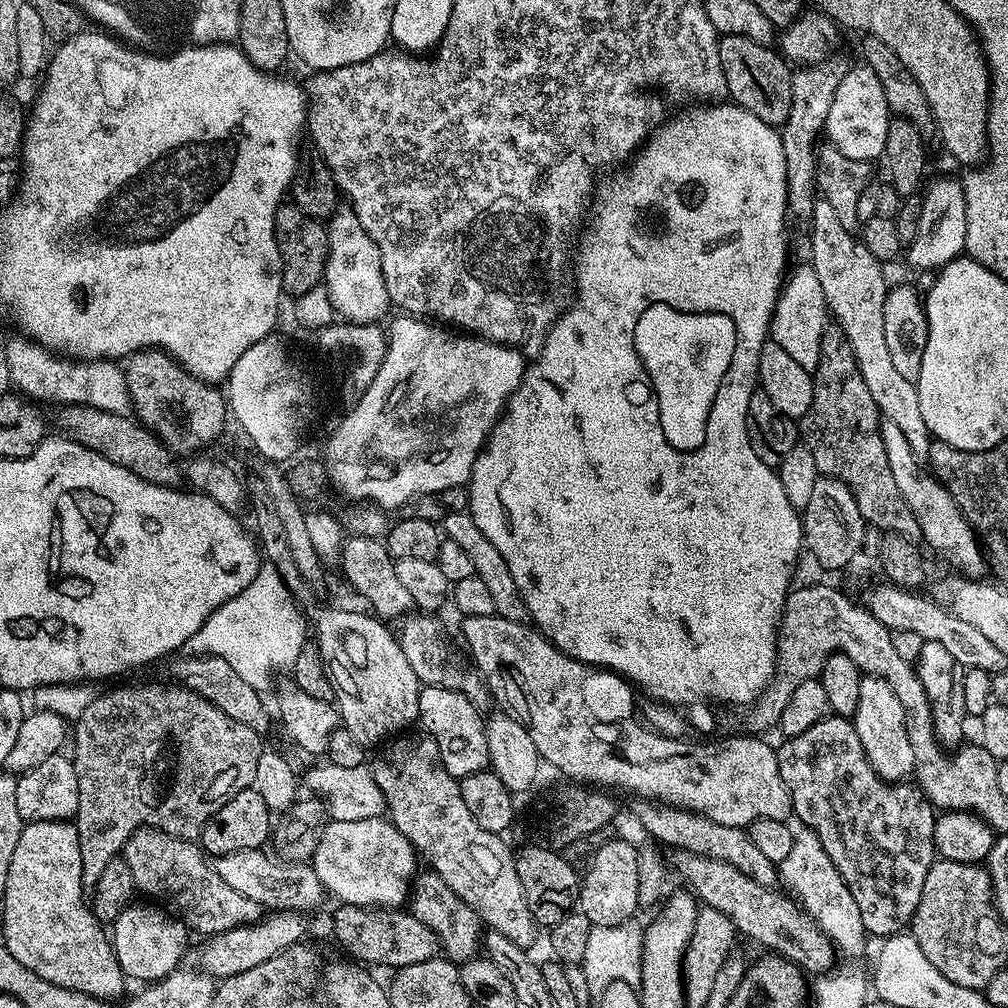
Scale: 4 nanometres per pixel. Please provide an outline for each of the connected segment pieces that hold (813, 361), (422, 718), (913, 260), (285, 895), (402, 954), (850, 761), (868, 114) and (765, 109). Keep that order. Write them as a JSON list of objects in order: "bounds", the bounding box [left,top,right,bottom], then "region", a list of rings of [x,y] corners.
[{"bounds":[770,263,830,373],"region":[[[803,263],[787,273],[780,297],[776,299],[776,309],[770,325],[770,340],[771,343],[782,346],[786,354],[792,355],[802,365],[802,370],[813,373],[822,350],[822,334],[830,324],[830,313],[822,294],[822,286],[818,283],[818,274],[814,274],[811,263]]]},{"bounds":[418,686,489,778],"region":[[[424,686],[420,689],[418,710],[419,723],[424,723],[423,731],[438,742],[438,754],[451,776],[459,778],[478,774],[489,767],[486,720],[481,709],[472,704],[470,698],[454,690]]]},{"bounds":[906,178,966,270],"region":[[[936,178],[920,190],[918,225],[914,238],[906,248],[909,264],[920,270],[938,270],[964,252],[966,236],[966,206],[963,183],[952,178]]]},{"bounds":[213,848,325,913],"region":[[[261,848],[235,851],[234,854],[222,855],[213,861],[213,868],[228,886],[233,887],[244,897],[269,911],[289,911],[303,913],[316,907],[325,897],[315,870],[307,863],[287,863],[267,856]]]},{"bounds":[332,903,441,970],"region":[[[341,903],[340,909],[332,916],[332,932],[336,940],[364,966],[381,964],[384,968],[399,970],[406,966],[414,966],[414,962],[426,962],[437,959],[441,951],[440,940],[430,930],[430,926],[422,926],[411,911],[393,910],[391,908],[360,908],[356,904]]]},{"bounds":[776,715,937,938],"region":[[[830,715],[810,726],[810,730],[789,736],[783,742],[784,745],[776,748],[778,770],[782,770],[782,782],[786,782],[792,795],[795,819],[800,819],[805,829],[815,832],[830,854],[838,874],[842,874],[846,886],[854,894],[854,902],[858,902],[865,933],[879,938],[903,933],[912,923],[914,910],[918,910],[926,874],[937,859],[934,846],[937,813],[932,803],[915,783],[889,782],[876,773],[866,758],[866,750],[862,750],[862,742],[858,742],[856,726],[851,719]]]},{"bounds":[823,62,889,162],"region":[[[857,62],[853,68],[849,67],[845,71],[843,78],[838,82],[838,90],[834,90],[834,102],[830,102],[830,114],[826,114],[824,119],[823,135],[827,143],[833,144],[846,158],[876,162],[884,154],[883,147],[886,146],[886,126],[889,119],[886,94],[882,94],[882,85],[878,82],[878,77],[874,75],[874,70],[870,70],[868,64]]]},{"bounds":[719,35,792,128],"region":[[[723,35],[719,44],[719,61],[726,78],[728,96],[735,104],[750,110],[775,128],[783,127],[790,114],[792,68],[789,61],[769,45],[758,44],[744,35]]]}]

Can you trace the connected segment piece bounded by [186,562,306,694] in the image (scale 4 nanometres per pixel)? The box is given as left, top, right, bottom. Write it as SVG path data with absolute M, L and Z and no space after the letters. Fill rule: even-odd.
M269 562L261 563L258 574L240 594L230 598L188 640L187 651L194 656L222 658L255 692L267 693L276 672L291 669L298 650L306 643L305 621L300 621L301 609L291 590Z

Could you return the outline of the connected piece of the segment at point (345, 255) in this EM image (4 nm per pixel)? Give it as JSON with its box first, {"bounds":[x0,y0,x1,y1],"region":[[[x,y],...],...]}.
{"bounds":[322,206,390,324],"region":[[[344,206],[333,212],[326,227],[328,257],[322,287],[328,292],[330,302],[345,321],[354,324],[375,324],[383,321],[383,316],[390,309],[390,301],[378,246],[370,238],[370,234],[366,234],[351,207]]]}

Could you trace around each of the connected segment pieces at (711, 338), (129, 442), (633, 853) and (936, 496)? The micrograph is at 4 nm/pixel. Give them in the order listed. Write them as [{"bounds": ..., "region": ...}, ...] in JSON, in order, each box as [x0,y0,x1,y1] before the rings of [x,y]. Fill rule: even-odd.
[{"bounds":[636,304,738,420],"region":[[[654,304],[642,318],[638,318],[638,323],[636,344],[640,344],[640,352],[636,356],[640,360],[641,369],[649,376],[653,387],[660,388],[660,392],[676,392],[676,396],[657,396],[658,414],[672,416],[672,420],[676,420],[676,416],[688,416],[688,396],[684,396],[684,392],[692,392],[692,396],[696,396],[696,408],[700,408],[700,412],[708,412],[708,408],[712,408],[712,396],[720,392],[724,376],[732,372],[732,360],[736,360],[730,358],[730,354],[737,354],[734,350],[738,348],[738,342],[734,342],[734,328],[730,320],[720,316],[687,316],[681,314],[678,308],[668,310]],[[700,396],[708,396],[708,404],[704,404]]]},{"bounds":[55,404,182,486],"region":[[[66,404],[57,407],[55,411],[56,424],[60,427],[57,429],[66,434],[68,439],[75,444],[86,446],[90,450],[110,458],[110,462],[138,474],[138,478],[151,484],[176,486],[179,485],[179,480],[182,480],[182,468],[181,465],[180,468],[176,465],[177,457],[172,449],[166,447],[164,441],[156,433],[148,431],[147,427],[141,426],[139,423],[134,424],[131,421],[133,419],[128,416],[119,416],[113,412],[81,404]]]},{"bounds":[578,840,640,928],"region":[[[608,840],[592,856],[592,861],[588,864],[588,873],[583,873],[580,885],[580,899],[578,910],[590,918],[594,928],[598,926],[618,926],[619,924],[629,923],[632,916],[638,912],[640,903],[638,902],[638,862],[640,852],[628,840]]]},{"bounds":[880,419,986,578],"region":[[[881,419],[880,437],[884,440],[886,450],[886,462],[890,462],[890,474],[894,474],[894,482],[898,482],[898,490],[902,490],[902,498],[911,506],[912,513],[916,515],[916,521],[920,523],[920,536],[930,547],[941,552],[954,567],[957,573],[968,578],[980,578],[986,572],[986,553],[978,539],[976,531],[968,525],[966,518],[958,510],[958,506],[950,498],[944,485],[931,475],[920,476],[918,457],[909,443],[906,436],[894,422]]]}]

